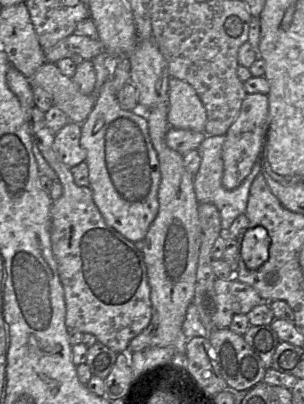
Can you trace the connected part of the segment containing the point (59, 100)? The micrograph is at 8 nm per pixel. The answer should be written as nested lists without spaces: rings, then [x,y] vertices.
[[[46,61],[29,80],[50,93],[54,105],[66,114],[70,122],[81,125],[95,105],[96,96],[82,94],[56,64]]]

